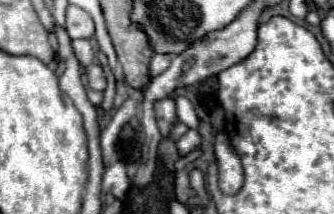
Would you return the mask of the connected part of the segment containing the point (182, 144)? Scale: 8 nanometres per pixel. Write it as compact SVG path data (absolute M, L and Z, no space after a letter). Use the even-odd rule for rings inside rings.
M188 129L176 143L176 149L178 149L178 155L184 157L188 155L192 149L196 149L200 145L200 135L196 129Z

